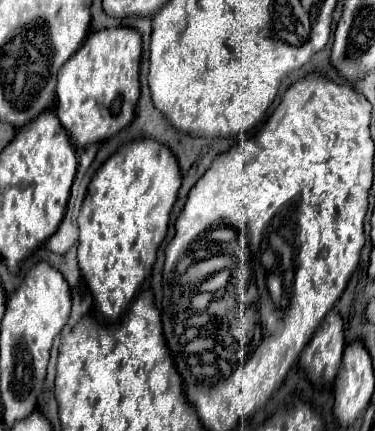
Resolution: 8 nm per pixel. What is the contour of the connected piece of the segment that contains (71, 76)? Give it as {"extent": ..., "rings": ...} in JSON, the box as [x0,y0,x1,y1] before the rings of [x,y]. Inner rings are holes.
{"extent":[57,28,141,146],"rings":[[[105,28],[87,36],[83,46],[63,64],[57,78],[57,116],[75,146],[115,136],[135,114],[139,100],[141,34],[133,28]]]}

